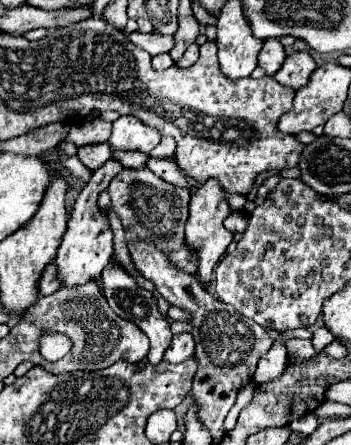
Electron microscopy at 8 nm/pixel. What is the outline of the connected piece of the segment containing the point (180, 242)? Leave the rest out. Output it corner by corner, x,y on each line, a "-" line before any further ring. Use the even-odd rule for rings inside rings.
121,170
109,184
111,212
121,218
125,232
149,240
157,250
169,254
185,246
185,224
189,218
191,192
157,178
151,170

